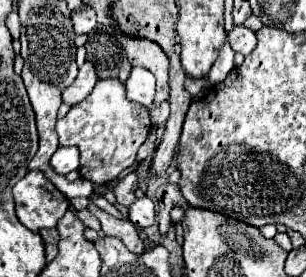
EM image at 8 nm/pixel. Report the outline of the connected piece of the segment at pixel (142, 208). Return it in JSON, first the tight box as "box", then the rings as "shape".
{"box":[128,197,154,229],"shape":[[[148,197],[136,199],[130,209],[128,209],[128,217],[134,225],[138,225],[140,229],[150,227],[154,223],[154,203]]]}

